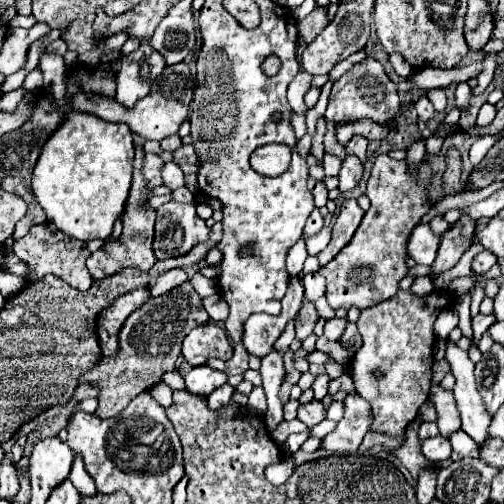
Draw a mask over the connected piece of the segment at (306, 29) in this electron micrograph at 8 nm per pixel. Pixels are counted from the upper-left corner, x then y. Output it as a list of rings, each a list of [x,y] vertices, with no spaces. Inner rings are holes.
[[[314,8],[302,22],[298,22],[298,32],[306,44],[310,44],[326,26],[330,24],[326,8]]]

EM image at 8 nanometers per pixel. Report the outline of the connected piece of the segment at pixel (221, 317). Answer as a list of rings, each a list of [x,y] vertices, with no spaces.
[[[220,294],[204,298],[203,307],[214,322],[224,322],[229,315],[229,307]]]

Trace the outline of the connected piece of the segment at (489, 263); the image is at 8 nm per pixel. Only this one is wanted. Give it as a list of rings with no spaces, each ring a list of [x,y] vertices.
[[[482,250],[480,254],[476,254],[476,258],[474,258],[474,262],[472,262],[472,270],[474,270],[476,274],[486,274],[496,262],[498,262],[498,258],[496,258],[492,252]]]

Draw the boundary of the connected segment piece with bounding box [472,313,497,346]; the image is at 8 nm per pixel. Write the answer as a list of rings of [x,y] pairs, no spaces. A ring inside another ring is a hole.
[[[481,313],[477,314],[472,318],[472,329],[473,329],[473,339],[472,342],[478,346],[478,342],[482,335],[488,330],[488,328],[496,322],[494,315],[483,315]]]

